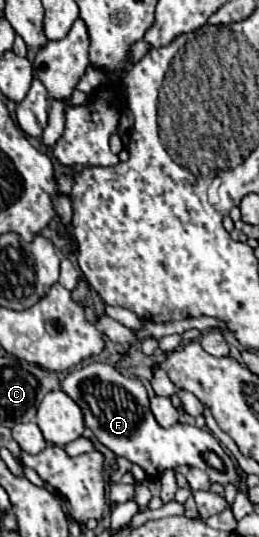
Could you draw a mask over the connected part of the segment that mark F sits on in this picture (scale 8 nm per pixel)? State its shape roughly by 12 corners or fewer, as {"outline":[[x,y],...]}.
{"outline":[[94,362],[62,390],[114,454],[156,478],[194,466],[240,486],[232,458],[208,430],[164,430],[146,388]]}

